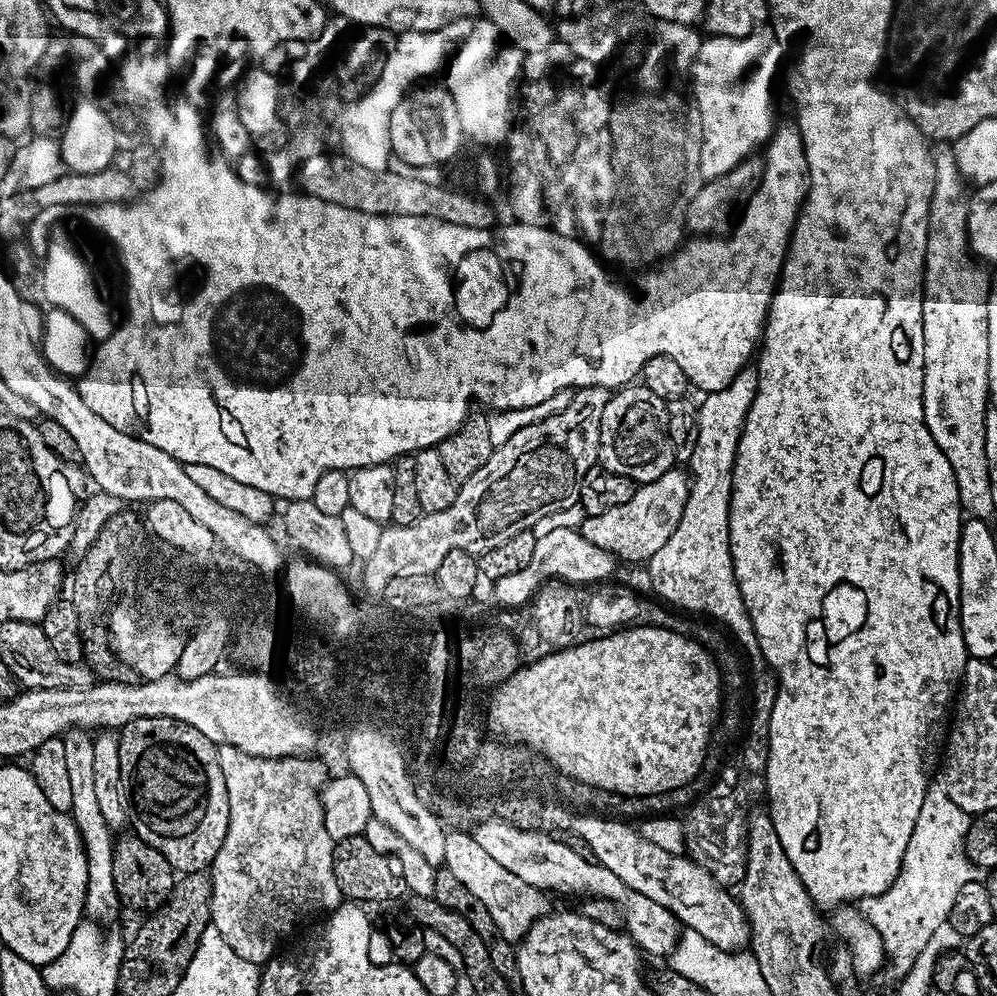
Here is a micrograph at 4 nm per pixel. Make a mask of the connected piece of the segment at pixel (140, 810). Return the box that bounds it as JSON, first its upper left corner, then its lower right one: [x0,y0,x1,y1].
[119,718,230,874]

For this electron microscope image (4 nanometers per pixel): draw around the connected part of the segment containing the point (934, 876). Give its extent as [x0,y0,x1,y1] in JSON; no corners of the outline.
[859,786,981,978]

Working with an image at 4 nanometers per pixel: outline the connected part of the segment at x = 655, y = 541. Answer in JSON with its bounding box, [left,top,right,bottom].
[578,470,689,564]

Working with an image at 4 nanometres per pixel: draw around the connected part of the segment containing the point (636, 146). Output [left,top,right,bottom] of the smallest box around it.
[554,4,705,269]

